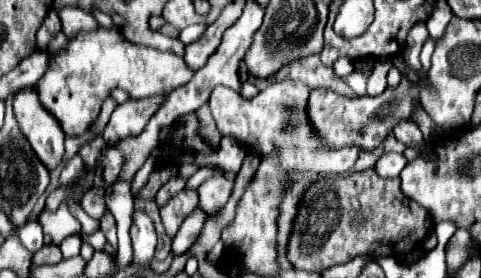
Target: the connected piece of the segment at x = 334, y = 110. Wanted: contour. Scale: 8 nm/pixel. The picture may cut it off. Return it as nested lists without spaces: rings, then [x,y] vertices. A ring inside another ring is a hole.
[[[418,22],[410,28],[408,38],[406,38],[406,46],[404,46],[404,62],[408,68],[414,70],[416,74],[416,84],[410,82],[410,78],[406,74],[402,74],[402,80],[396,88],[386,88],[380,96],[360,96],[360,98],[346,98],[340,96],[332,90],[324,90],[324,88],[316,88],[310,90],[308,96],[308,106],[306,106],[306,116],[310,122],[310,128],[314,130],[316,138],[322,140],[322,144],[330,150],[340,150],[346,146],[356,144],[358,148],[364,148],[364,144],[374,142],[372,148],[378,148],[386,136],[392,132],[392,128],[396,124],[400,124],[402,120],[412,120],[412,114],[422,108],[420,106],[420,92],[424,88],[430,88],[430,78],[428,74],[422,72],[422,64],[420,64],[420,48],[422,42],[428,38],[428,28],[424,22]]]

